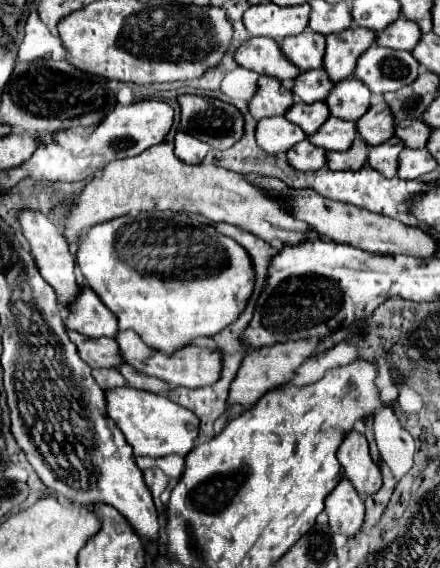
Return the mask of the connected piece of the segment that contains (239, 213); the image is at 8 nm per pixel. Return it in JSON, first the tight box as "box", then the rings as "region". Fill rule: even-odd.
{"box":[66,142,314,246],"region":[[[170,142],[156,144],[138,156],[122,158],[110,162],[94,180],[84,188],[84,192],[74,202],[70,216],[66,220],[68,244],[72,244],[78,234],[100,222],[130,214],[130,212],[192,212],[214,222],[234,224],[268,244],[280,242],[282,246],[298,246],[308,242],[308,232],[314,232],[308,224],[294,218],[286,206],[280,206],[276,198],[268,196],[262,188],[248,182],[244,174],[208,166],[208,164],[184,164],[172,152]]]}

